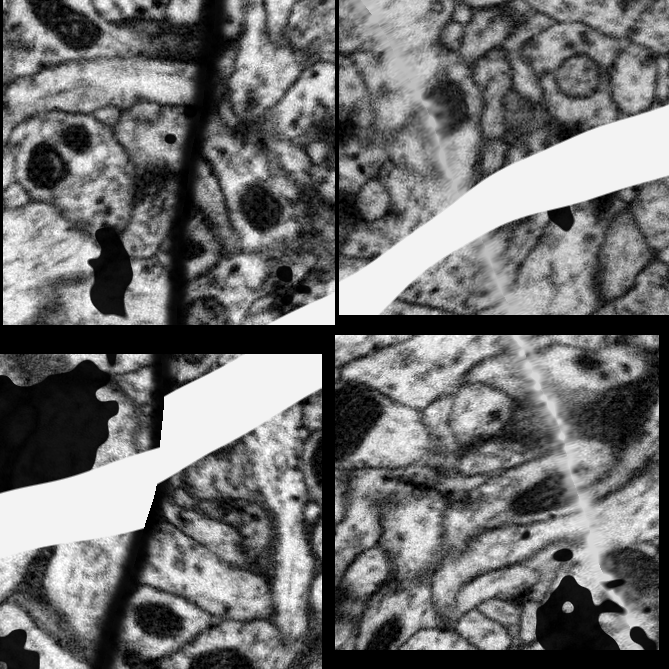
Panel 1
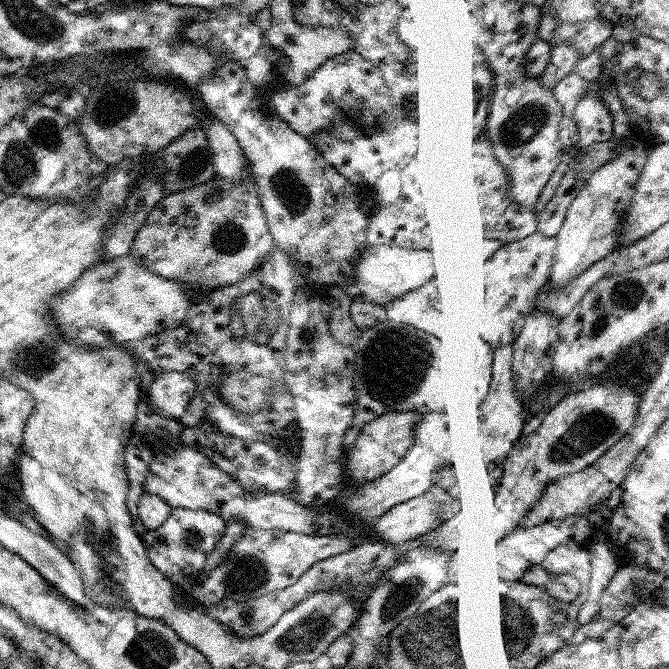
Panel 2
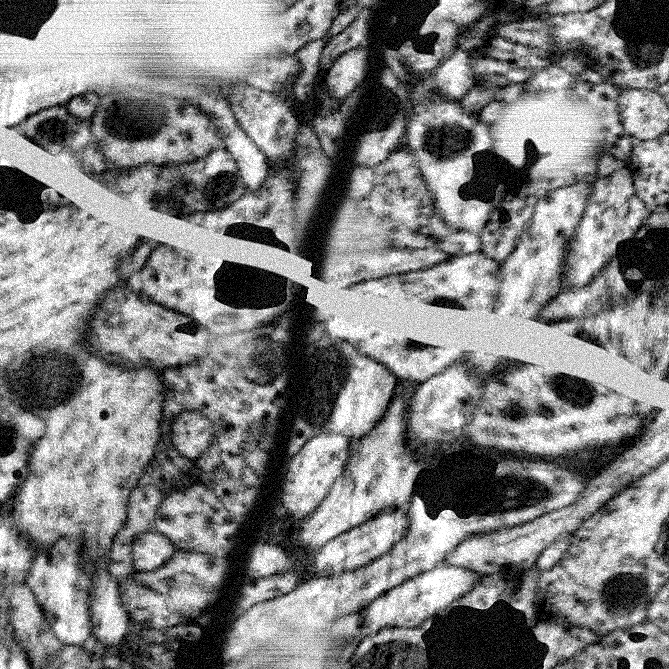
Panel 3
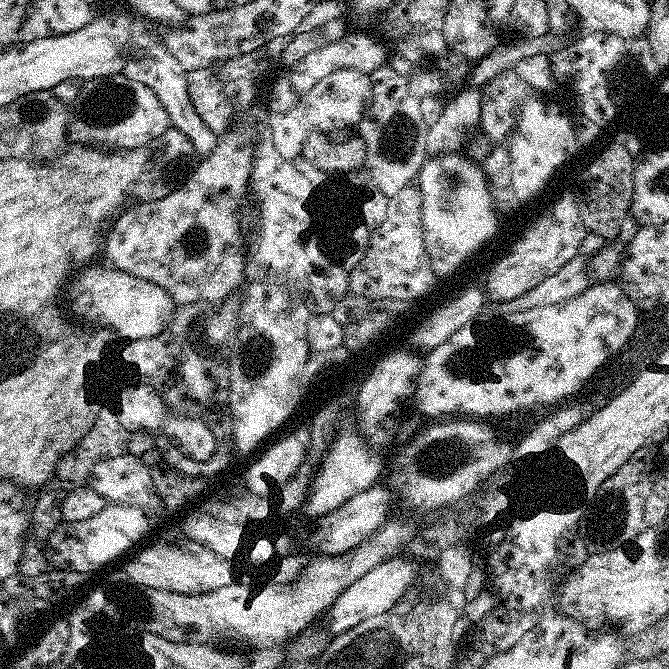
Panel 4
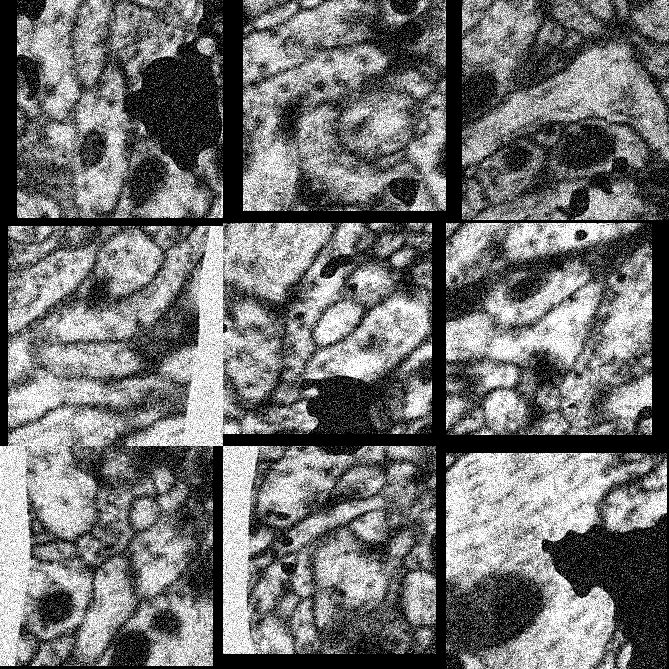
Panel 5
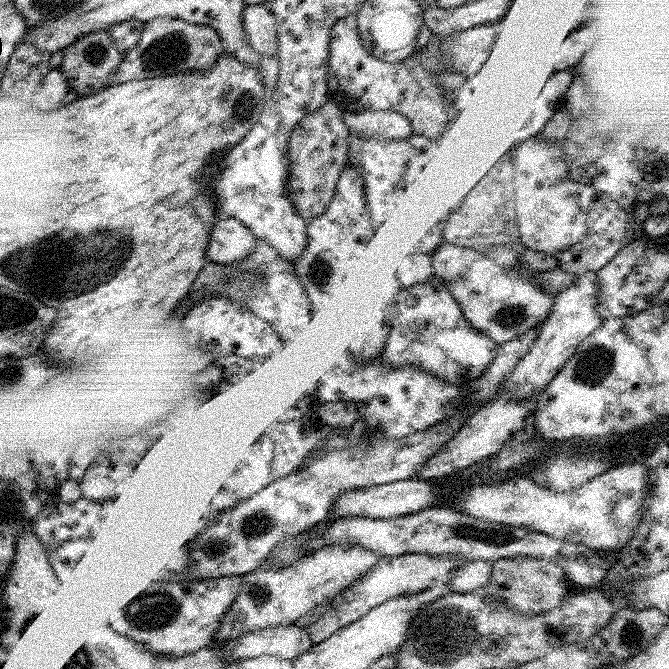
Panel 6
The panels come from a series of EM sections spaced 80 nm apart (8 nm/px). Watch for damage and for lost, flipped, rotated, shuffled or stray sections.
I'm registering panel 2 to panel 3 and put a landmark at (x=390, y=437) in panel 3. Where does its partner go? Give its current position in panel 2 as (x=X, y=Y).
(x=491, y=408)

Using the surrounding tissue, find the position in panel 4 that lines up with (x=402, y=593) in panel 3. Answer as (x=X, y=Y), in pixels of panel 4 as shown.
(x=379, y=578)

